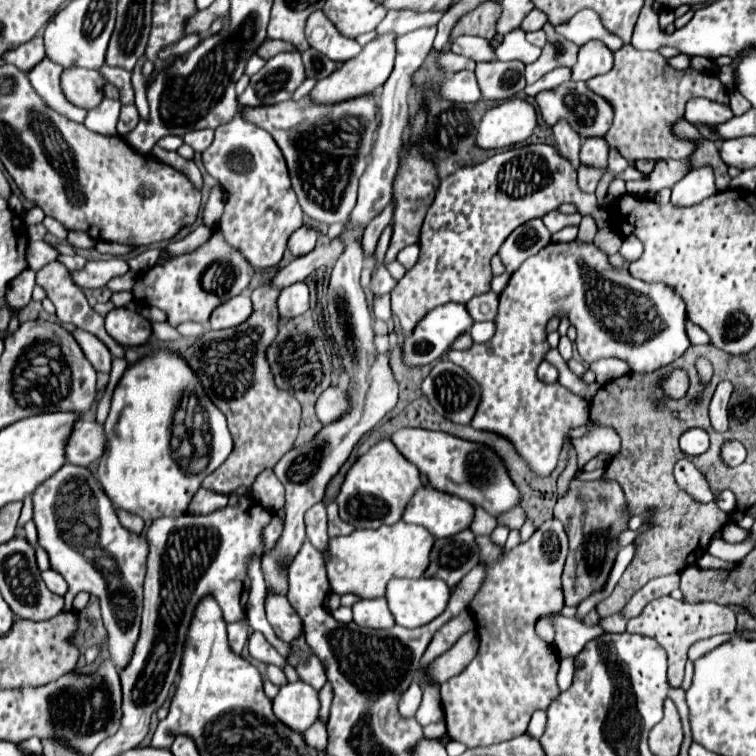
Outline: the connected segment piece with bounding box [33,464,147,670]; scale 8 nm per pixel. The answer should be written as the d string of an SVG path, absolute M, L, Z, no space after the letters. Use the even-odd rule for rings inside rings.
M63 464L51 478L35 488L33 522L39 532L39 546L49 554L51 568L69 584L65 602L73 602L73 596L83 590L101 600L109 654L113 664L123 670L131 662L131 650L135 650L139 640L147 560L145 538L127 532L119 524L109 498L91 470L73 464Z

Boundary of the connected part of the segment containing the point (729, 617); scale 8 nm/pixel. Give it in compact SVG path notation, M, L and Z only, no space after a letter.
M671 596L657 598L651 604L643 608L643 612L635 618L629 620L627 632L637 632L637 634L647 634L655 638L669 656L669 684L671 686L681 686L683 682L683 672L685 672L685 662L687 662L687 650L693 642L723 634L723 632L733 632L735 630L735 612L729 606L719 606L713 602L699 602L699 604L687 604L673 600Z

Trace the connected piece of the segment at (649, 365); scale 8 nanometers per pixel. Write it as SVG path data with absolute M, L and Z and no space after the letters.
M577 238L571 242L549 242L535 256L527 258L523 266L511 276L507 288L501 292L495 318L497 332L493 340L487 344L473 344L473 348L465 352L449 350L447 358L453 364L465 368L471 378L479 378L477 384L481 388L481 402L479 412L475 412L471 420L471 426L475 430L489 430L509 438L519 454L527 460L527 464L541 476L551 474L557 466L559 452L567 442L569 428L583 426L589 416L589 405L583 398L571 391L569 395L563 395L566 389L561 384L545 384L537 378L537 366L549 350L545 324L551 318L567 318L569 324L575 326L575 344L585 364L601 358L621 358L629 364L633 372L655 372L657 368L675 362L689 348L689 338L683 326L685 304L669 284L637 280L629 274L629 270L611 266L607 254L599 250L593 242L579 242Z

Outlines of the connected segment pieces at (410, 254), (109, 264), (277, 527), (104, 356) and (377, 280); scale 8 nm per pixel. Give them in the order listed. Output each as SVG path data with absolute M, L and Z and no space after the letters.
M415 244L415 246L407 246L407 248L403 248L403 250L399 252L397 260L399 260L407 270L411 270L411 268L415 266L415 262L417 262L417 256L419 256L419 246Z
M111 258L111 260L99 260L89 262L83 270L71 272L73 282L81 288L101 288L111 278L123 276L129 270L129 264L123 258Z
M273 516L273 520L271 520L271 524L263 530L263 540L265 540L265 550L271 550L273 546L275 546L275 542L277 542L277 538L281 536L281 530L283 530L283 524L281 524L281 520L277 518L277 516Z
M73 330L73 336L75 340L79 342L81 350L85 352L87 360L91 362L91 366L97 370L97 372L111 372L111 362L113 362L113 356L109 352L109 348L97 338L97 336L91 336L89 332L85 330Z
M383 264L379 265L372 274L371 292L375 296L383 296L383 294L389 294L393 286L395 286L395 278L385 270Z

